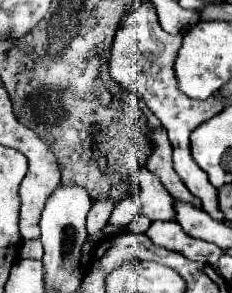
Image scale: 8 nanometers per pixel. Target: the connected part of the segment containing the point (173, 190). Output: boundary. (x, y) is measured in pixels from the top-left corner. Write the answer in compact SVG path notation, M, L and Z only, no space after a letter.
M164 130L154 132L152 142L156 144L154 146L156 150L150 156L150 164L148 164L150 172L154 176L158 176L158 180L162 182L162 186L170 192L170 196L174 200L184 200L184 202L190 202L194 206L200 206L200 202L186 190L186 186L176 176L176 170L172 166L172 146L170 146L170 140L168 140L166 132Z

